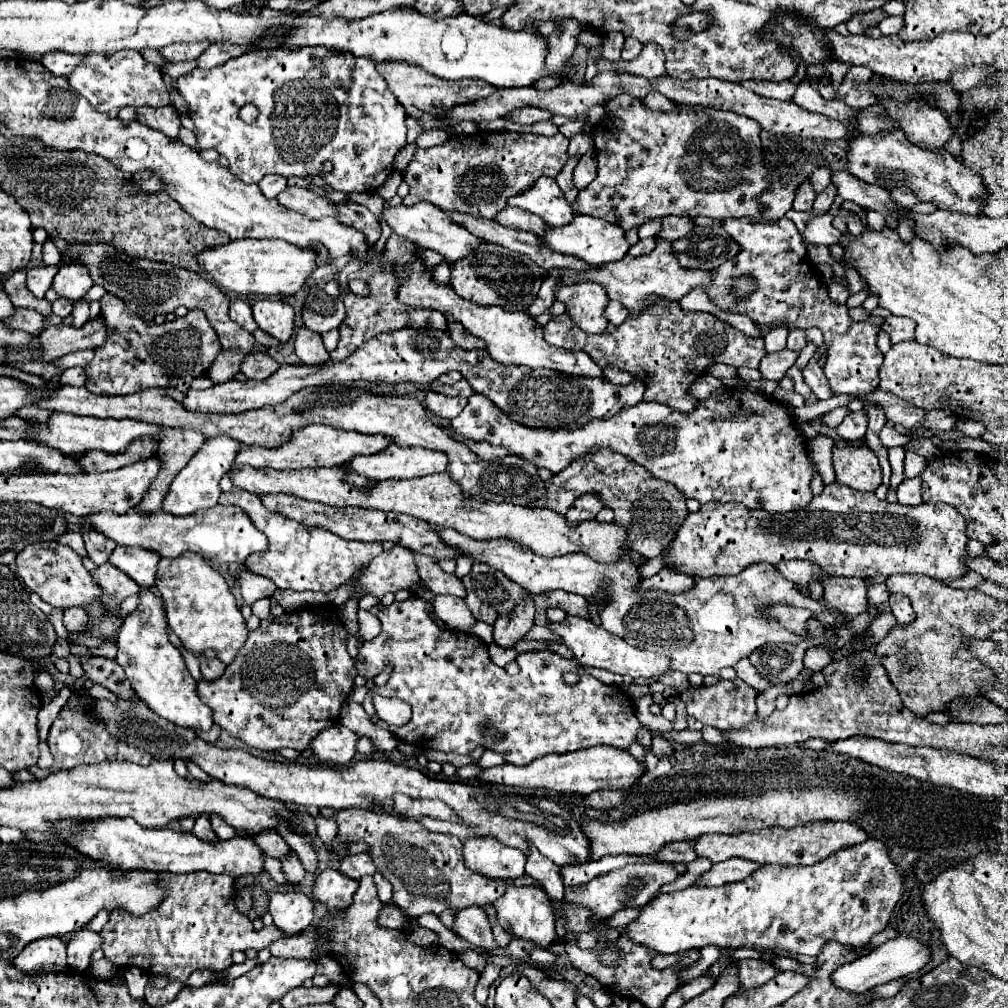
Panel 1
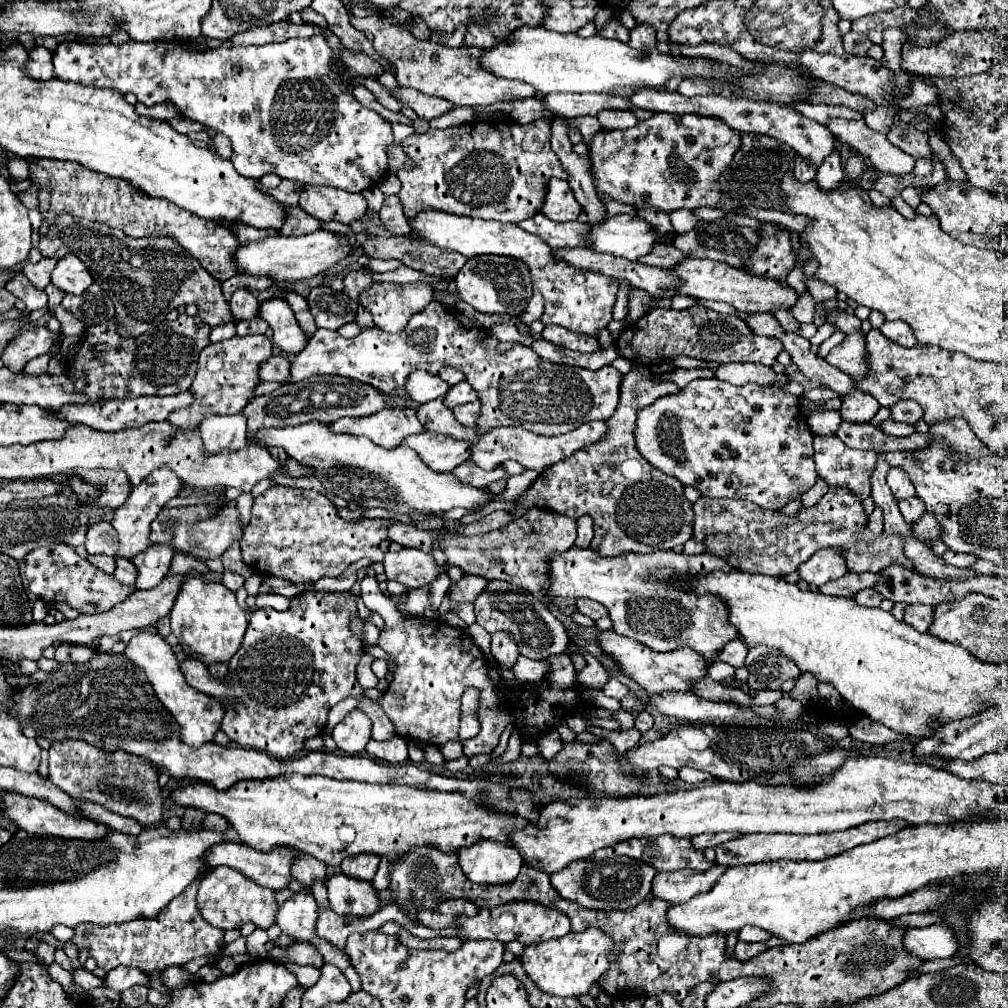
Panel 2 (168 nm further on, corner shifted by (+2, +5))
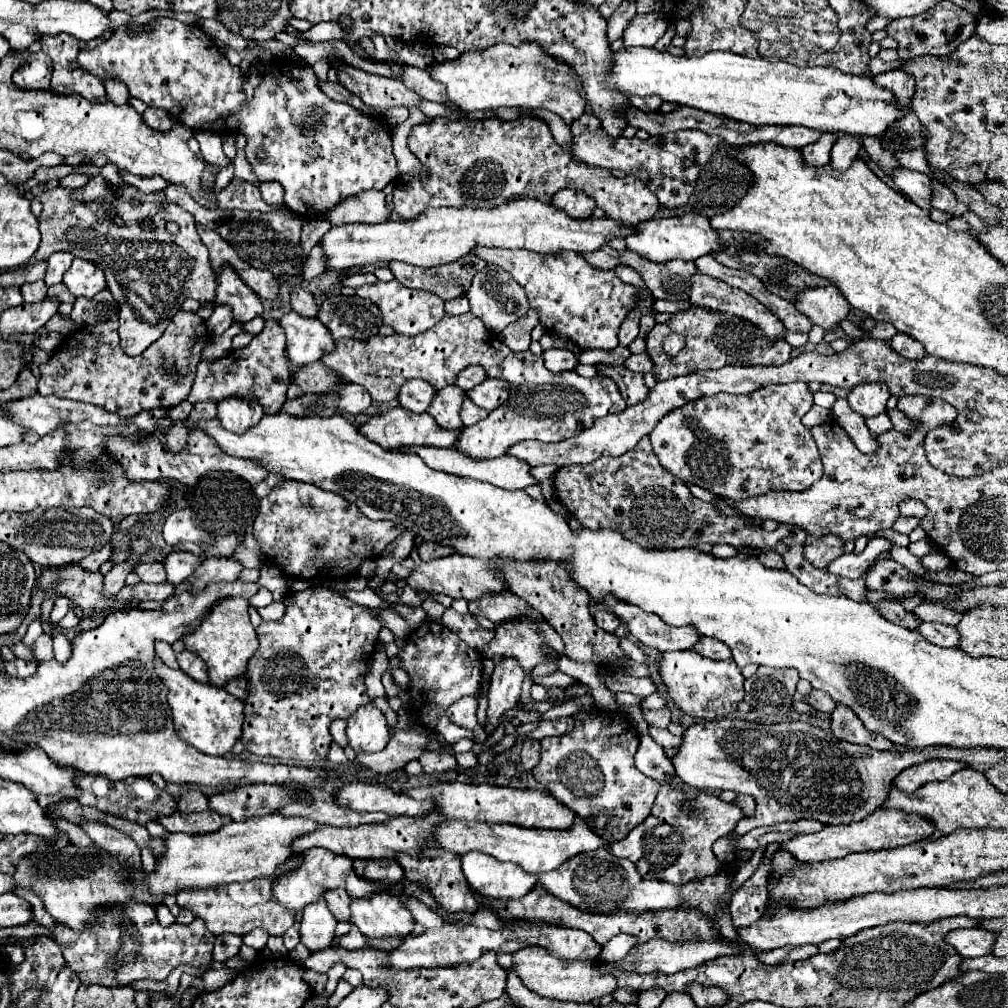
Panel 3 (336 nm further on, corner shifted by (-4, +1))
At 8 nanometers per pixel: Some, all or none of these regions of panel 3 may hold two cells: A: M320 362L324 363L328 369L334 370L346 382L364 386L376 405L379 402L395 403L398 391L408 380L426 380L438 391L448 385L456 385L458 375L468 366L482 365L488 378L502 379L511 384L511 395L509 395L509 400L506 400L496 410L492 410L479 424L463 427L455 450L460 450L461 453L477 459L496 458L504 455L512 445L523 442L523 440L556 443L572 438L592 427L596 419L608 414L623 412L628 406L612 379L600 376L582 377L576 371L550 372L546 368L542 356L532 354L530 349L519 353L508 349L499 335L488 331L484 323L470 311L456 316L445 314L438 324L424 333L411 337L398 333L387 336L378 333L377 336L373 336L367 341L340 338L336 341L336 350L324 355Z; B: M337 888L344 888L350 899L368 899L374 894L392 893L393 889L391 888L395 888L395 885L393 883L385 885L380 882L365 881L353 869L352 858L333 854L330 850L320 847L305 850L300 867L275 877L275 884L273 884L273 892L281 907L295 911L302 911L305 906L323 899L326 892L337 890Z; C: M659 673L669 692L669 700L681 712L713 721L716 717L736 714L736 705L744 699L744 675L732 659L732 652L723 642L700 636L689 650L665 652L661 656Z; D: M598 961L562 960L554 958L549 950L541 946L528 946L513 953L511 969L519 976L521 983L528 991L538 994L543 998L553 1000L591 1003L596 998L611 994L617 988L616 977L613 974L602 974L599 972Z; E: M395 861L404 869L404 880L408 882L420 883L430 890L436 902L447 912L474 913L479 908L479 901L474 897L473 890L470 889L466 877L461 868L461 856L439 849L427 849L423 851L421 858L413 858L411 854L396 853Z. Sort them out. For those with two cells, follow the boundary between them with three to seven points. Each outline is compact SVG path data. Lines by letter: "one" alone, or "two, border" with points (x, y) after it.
A: one
B: one
C: two, border (689, 650), (691, 649), (712, 659), (731, 659)
D: one
E: one

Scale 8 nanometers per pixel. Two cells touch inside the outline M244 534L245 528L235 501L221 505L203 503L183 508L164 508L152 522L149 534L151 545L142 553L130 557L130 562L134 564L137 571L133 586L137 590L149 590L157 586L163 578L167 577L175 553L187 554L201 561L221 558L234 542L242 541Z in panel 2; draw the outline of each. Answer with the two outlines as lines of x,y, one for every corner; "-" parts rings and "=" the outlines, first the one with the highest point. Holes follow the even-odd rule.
235,501
221,505
204,505
164,508
156,516
149,534
150,544
167,544
175,553
187,554
196,560
211,560
221,556
234,544
241,542
245,528
=
151,544
142,553
130,557
130,562
134,564
137,571
133,586
137,590
149,590
157,586
163,578
167,577
174,555
175,550
167,544

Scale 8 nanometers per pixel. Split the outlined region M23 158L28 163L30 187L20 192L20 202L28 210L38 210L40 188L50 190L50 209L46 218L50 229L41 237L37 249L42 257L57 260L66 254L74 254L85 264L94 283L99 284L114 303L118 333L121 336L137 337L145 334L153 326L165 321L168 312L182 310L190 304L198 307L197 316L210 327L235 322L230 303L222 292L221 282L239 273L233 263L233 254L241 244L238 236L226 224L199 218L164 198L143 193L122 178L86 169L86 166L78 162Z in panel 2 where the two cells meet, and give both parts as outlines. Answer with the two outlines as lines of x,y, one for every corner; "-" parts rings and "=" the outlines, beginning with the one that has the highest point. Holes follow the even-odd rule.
23,158
28,163
30,187
20,192
18,198
26,209
38,210
40,188
48,188
50,190
50,209
46,218
48,225
54,224
59,215
68,214
122,230
123,234
132,239
171,238
182,246
182,249
188,251
211,276
220,280
220,283
239,273
233,263
233,254
241,244
238,236
226,224
199,218
187,210
179,209
179,206
171,204
164,198
151,197
143,193
137,186
123,181
122,178
113,178
86,169
86,166
78,162
=
61,214
51,224
48,233
41,237
37,249
42,257
60,260
66,254
74,254
92,275
94,283
106,291
115,307
115,318
118,333
123,337
137,337
145,334
163,321
166,314
172,310
182,310
184,307
195,304
203,322
210,327
223,326
227,322
235,322
230,310
230,303
222,292
220,280
211,276
202,268
201,264
191,257
188,251
182,249
171,238
159,239
132,239
123,234
122,230
111,228
106,224
94,223
91,220

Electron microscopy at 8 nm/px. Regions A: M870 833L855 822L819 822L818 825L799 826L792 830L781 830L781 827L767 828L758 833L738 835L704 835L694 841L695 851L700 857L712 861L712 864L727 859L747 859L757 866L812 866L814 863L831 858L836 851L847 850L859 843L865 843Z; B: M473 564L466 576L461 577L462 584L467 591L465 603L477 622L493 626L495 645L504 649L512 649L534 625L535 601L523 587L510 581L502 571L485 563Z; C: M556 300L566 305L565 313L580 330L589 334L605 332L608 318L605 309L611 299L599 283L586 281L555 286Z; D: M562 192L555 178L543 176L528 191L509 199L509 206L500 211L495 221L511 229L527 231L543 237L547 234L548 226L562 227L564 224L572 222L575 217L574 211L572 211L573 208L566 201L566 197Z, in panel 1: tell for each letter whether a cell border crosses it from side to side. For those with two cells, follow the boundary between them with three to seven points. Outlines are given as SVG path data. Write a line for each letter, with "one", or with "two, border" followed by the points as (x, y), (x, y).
A: one
B: two, border (528, 596), (521, 600), (510, 613), (504, 613), (493, 625)
C: one
D: two, border (509, 206), (523, 208), (537, 214), (548, 225)

